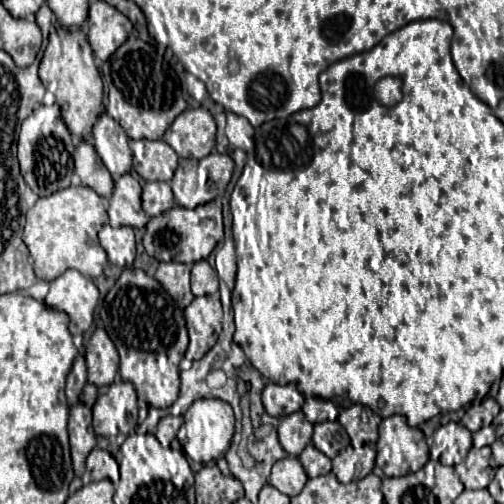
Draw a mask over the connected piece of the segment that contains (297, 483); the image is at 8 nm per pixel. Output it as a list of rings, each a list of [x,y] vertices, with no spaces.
[[[285,457],[285,459],[279,459],[273,469],[271,469],[271,477],[269,477],[269,483],[279,489],[281,493],[289,495],[289,497],[295,497],[307,483],[307,473],[303,469],[303,465],[299,463],[297,457]]]

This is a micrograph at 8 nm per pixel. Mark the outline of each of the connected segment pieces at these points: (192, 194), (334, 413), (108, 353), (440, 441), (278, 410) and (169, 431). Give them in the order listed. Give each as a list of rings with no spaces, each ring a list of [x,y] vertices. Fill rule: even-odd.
[[[211,153],[203,159],[181,159],[171,179],[175,203],[187,209],[209,203],[223,195],[233,175],[233,159],[229,155]]]
[[[307,397],[305,399],[305,405],[303,405],[303,413],[305,417],[311,421],[311,423],[321,423],[321,421],[335,421],[338,418],[338,408],[332,401],[323,401],[328,399],[323,399],[320,397]]]
[[[95,329],[87,347],[85,347],[85,363],[89,383],[95,387],[111,385],[119,369],[119,354],[105,329]]]
[[[449,421],[447,425],[441,425],[435,431],[430,457],[443,465],[457,465],[467,457],[469,449],[471,449],[471,431],[467,431],[461,423]]]
[[[267,383],[263,389],[263,405],[269,415],[285,417],[285,415],[291,415],[301,409],[303,395],[291,383],[289,385]]]
[[[173,415],[163,417],[163,419],[159,421],[155,433],[155,436],[159,439],[159,443],[161,443],[163,447],[169,447],[182,424],[183,419],[181,417],[173,417]]]

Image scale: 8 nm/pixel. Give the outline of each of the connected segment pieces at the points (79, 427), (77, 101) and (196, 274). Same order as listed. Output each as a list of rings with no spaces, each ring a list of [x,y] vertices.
[[[83,403],[71,407],[68,419],[68,434],[71,441],[71,459],[75,475],[81,477],[85,471],[85,459],[97,443],[97,437],[91,427],[91,409]]]
[[[61,27],[55,29],[55,33],[49,37],[45,57],[39,67],[39,79],[45,85],[45,89],[53,91],[67,129],[77,139],[89,141],[91,129],[103,111],[103,81],[99,69],[93,63],[93,51],[83,31],[69,33]]]
[[[197,261],[191,269],[191,291],[193,295],[209,295],[217,293],[219,289],[219,279],[217,271],[207,263],[207,261]]]

